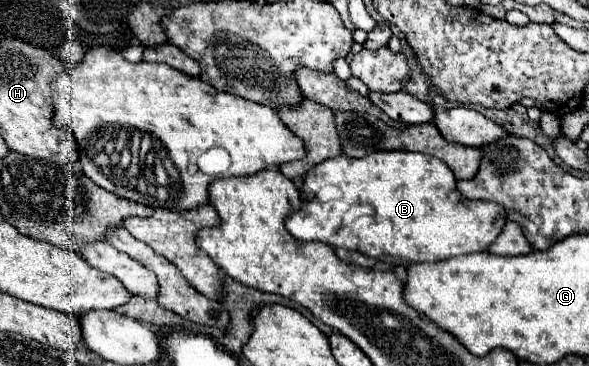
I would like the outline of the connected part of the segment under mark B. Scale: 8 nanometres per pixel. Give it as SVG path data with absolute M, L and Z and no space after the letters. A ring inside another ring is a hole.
M376 151L362 159L340 155L320 163L318 169L312 169L304 177L302 209L286 219L286 229L298 241L322 241L332 247L354 249L376 261L378 255L382 257L384 253L388 257L394 257L394 261L400 259L402 263L442 261L458 255L486 251L502 233L504 225L506 225L504 207L488 201L470 201L462 197L460 191L456 189L456 177L444 161L410 151ZM356 203L372 205L376 215L360 217L350 227L346 227L342 223L344 213Z

